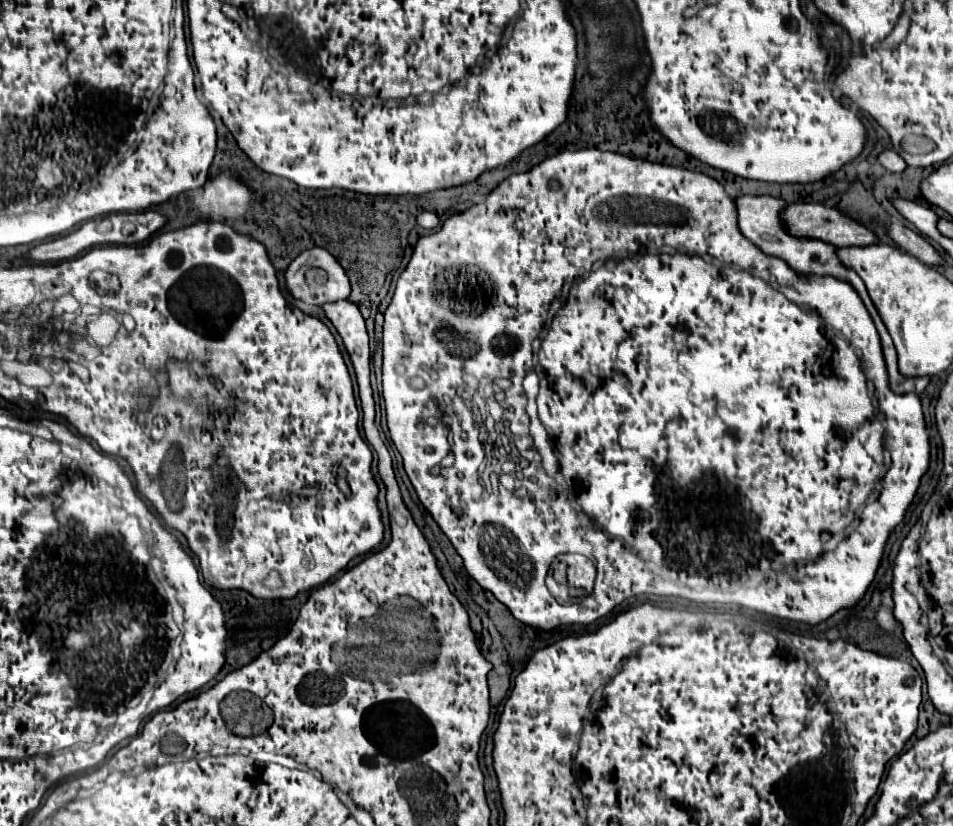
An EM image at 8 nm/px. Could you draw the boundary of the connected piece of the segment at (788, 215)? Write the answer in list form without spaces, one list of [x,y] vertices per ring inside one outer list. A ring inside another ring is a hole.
[[[795,203],[789,205],[783,211],[783,219],[789,227],[789,231],[793,235],[799,237],[813,237],[813,239],[823,239],[827,243],[833,243],[837,247],[849,247],[849,245],[873,245],[879,241],[879,237],[867,229],[863,223],[859,223],[857,219],[851,219],[849,215],[845,215],[841,209],[837,207],[825,207],[825,205],[805,205],[805,203]]]

